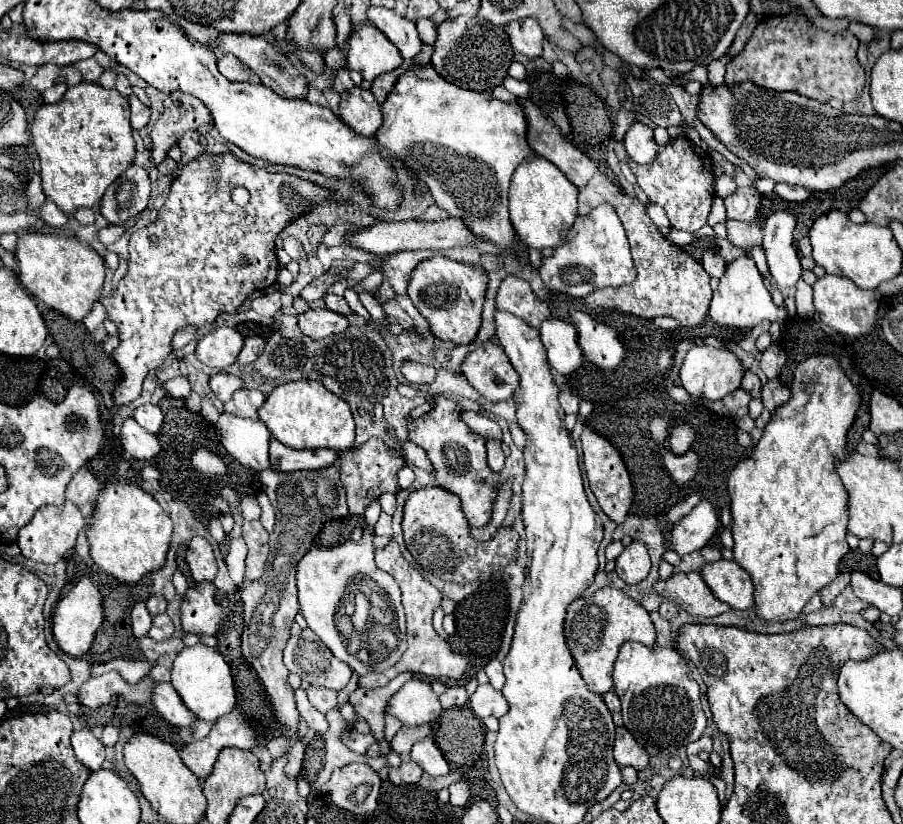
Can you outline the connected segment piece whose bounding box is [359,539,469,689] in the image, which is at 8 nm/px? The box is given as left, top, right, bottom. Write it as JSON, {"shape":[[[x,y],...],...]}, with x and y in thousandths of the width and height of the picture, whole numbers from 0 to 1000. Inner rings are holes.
{"shape":[[[433,654],[424,666],[417,666],[415,671],[415,681],[417,681],[417,688],[429,693],[431,698],[437,700],[437,705],[442,708],[444,712],[444,720],[446,720],[446,737],[449,737],[449,746],[451,746],[451,790],[446,792],[446,797],[442,800],[440,807],[431,809],[431,814],[426,817],[404,817],[402,822],[398,822],[398,834],[424,834],[429,831],[437,819],[446,817],[446,814],[453,814],[453,817],[466,817],[466,819],[473,819],[473,822],[497,822],[497,824],[511,824],[513,817],[517,814],[517,797],[511,795],[511,792],[502,792],[497,780],[493,775],[488,775],[480,758],[477,758],[477,751],[480,751],[480,742],[486,737],[488,732],[488,720],[482,710],[477,710],[462,691],[457,691],[453,686],[453,681],[444,674],[444,666],[440,661],[437,654]]]}

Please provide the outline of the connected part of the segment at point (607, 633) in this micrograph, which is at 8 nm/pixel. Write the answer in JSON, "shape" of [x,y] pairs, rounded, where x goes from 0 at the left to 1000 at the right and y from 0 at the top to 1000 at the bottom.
{"shape":[[[668,712],[659,717],[659,722],[646,732],[646,725],[637,727],[628,737],[626,746],[626,778],[630,790],[635,792],[635,802],[643,814],[643,822],[650,829],[650,836],[670,843],[679,834],[679,805],[683,800],[683,790],[692,778],[708,778],[714,783],[725,783],[725,761],[719,744],[694,720],[679,712]]]}

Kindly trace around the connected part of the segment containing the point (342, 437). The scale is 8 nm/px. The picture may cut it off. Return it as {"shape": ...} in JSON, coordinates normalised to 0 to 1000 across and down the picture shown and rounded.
{"shape":[[[318,462],[305,470],[291,489],[287,506],[305,533],[324,545],[362,542],[369,547],[382,547],[391,542],[393,511],[386,492],[351,462]]]}

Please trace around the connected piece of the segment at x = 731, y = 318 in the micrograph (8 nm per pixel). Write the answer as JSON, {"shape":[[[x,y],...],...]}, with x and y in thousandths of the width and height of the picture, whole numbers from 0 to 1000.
{"shape":[[[821,309],[805,319],[801,336],[796,339],[796,348],[790,356],[787,373],[785,373],[785,385],[796,392],[796,394],[807,394],[807,397],[836,397],[843,390],[863,390],[872,387],[872,377],[860,373],[854,365],[854,358],[845,343],[845,336],[841,326],[836,324],[836,317],[829,309]]]}

